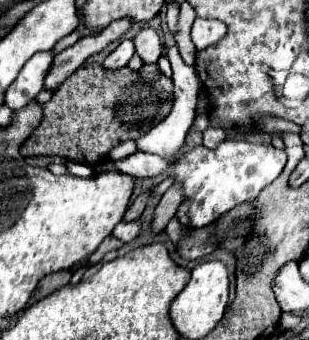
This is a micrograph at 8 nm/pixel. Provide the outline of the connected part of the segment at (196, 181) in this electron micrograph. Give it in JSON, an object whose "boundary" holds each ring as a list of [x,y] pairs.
{"boundary":[[[225,139],[219,143],[215,151],[203,145],[191,149],[179,161],[175,161],[175,165],[167,163],[157,155],[135,151],[123,161],[117,161],[115,167],[131,167],[133,177],[157,177],[161,173],[175,175],[175,183],[183,183],[185,197],[191,197],[191,207],[189,207],[191,227],[199,229],[213,223],[217,217],[231,211],[239,203],[253,201],[263,187],[267,187],[271,181],[279,177],[279,173],[285,167],[285,161],[287,161],[285,151],[275,149],[273,145],[257,145],[245,139],[239,141]]]}

